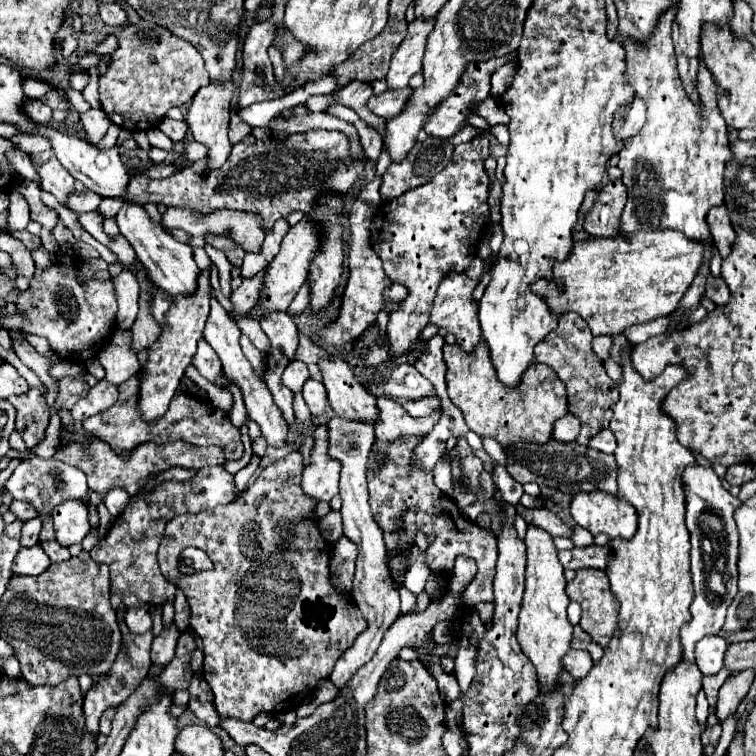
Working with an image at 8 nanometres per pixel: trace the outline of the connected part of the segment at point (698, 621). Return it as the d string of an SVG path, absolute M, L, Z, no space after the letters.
M690 464L682 472L684 496L686 496L686 528L690 532L690 570L694 584L694 602L690 606L692 620L680 630L684 656L694 660L694 646L700 638L708 634L718 634L724 624L726 610L732 598L738 592L738 536L734 510L740 506L740 500L722 488L720 478L708 466Z

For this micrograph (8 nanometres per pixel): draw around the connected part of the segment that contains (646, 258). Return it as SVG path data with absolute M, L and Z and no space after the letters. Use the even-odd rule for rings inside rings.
M650 230L650 232L634 232L630 236L618 234L608 240L590 238L586 242L576 242L574 252L566 262L558 262L554 266L554 276L562 278L564 294L558 294L554 282L536 282L532 286L556 314L576 312L582 316L592 332L592 336L600 334L620 334L628 326L650 322L660 316L672 314L686 290L690 288L692 280L696 278L704 260L704 244L686 238L680 230Z

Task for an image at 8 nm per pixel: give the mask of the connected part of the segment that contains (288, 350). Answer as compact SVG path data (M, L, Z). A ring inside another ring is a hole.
M272 312L268 320L260 320L262 330L270 338L274 348L280 348L290 360L294 360L294 352L298 348L298 330L296 324L288 318L286 312Z

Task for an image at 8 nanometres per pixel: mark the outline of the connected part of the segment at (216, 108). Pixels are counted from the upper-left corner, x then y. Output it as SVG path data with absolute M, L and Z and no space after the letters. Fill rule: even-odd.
M228 82L228 84L208 84L208 86L200 88L200 92L196 92L196 96L192 98L192 104L190 104L190 108L188 108L188 114L186 114L188 130L190 130L192 138L194 138L194 142L204 144L206 150L208 150L208 154L206 154L208 162L206 162L206 170L204 170L202 174L220 168L220 166L226 162L228 154L230 154L232 144L230 144L230 140L228 140L228 120L230 120L230 98L232 98L232 96L234 96L234 84L232 84L232 82Z

